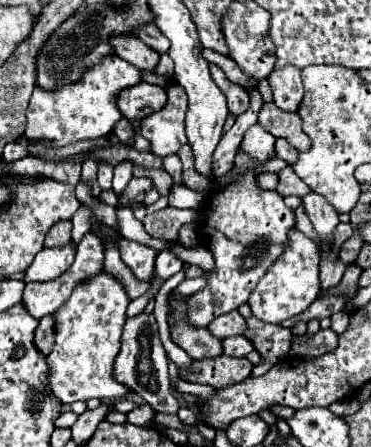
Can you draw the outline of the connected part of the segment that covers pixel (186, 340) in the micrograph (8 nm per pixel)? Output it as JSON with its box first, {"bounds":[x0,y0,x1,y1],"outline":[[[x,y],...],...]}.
{"bounds":[169,298,223,360],"outline":[[[169,298],[169,330],[171,330],[171,340],[181,346],[193,360],[201,358],[215,358],[223,354],[221,350],[221,340],[215,338],[207,328],[197,328],[185,320],[185,300],[187,298]]]}

